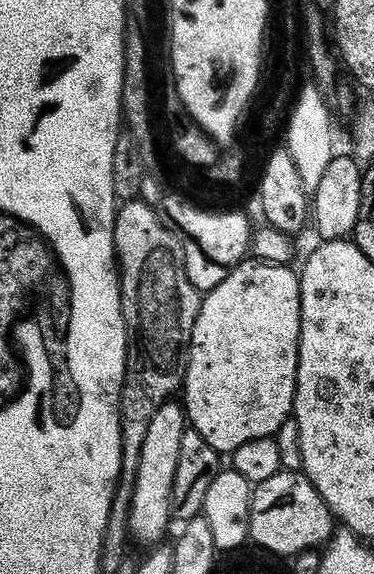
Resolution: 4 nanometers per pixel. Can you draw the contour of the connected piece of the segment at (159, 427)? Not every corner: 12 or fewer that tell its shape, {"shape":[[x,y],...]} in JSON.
{"shape":[[182,403],[153,414],[137,458],[129,532],[146,546],[172,523]]}

